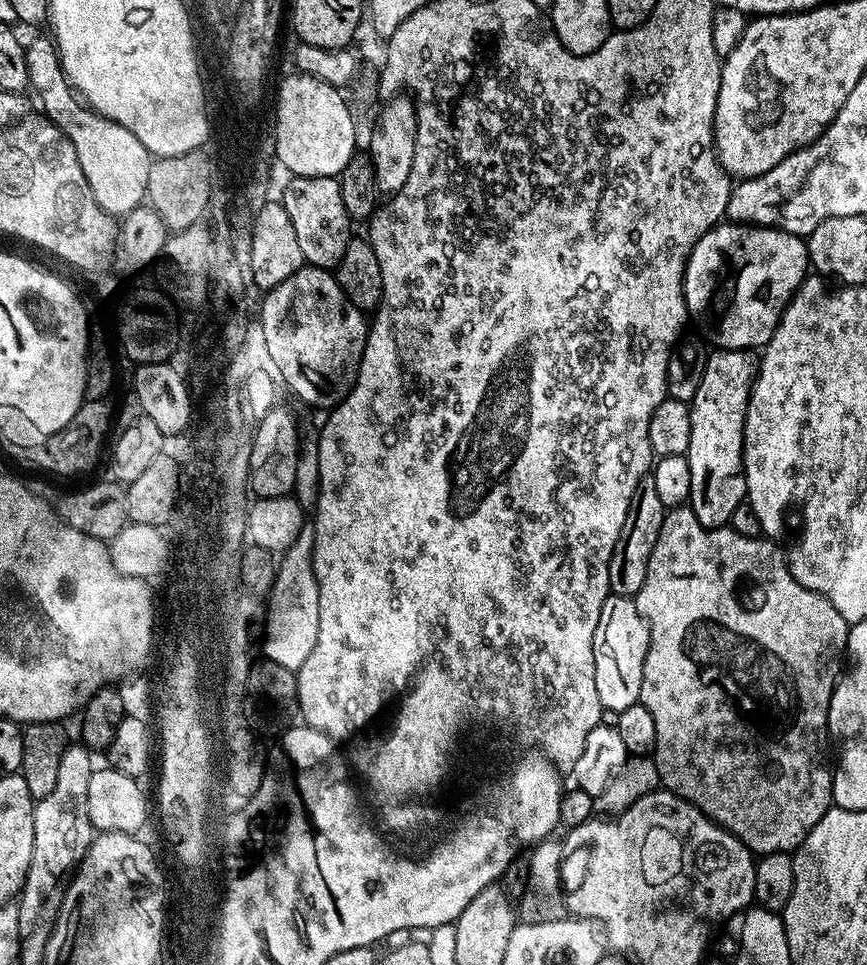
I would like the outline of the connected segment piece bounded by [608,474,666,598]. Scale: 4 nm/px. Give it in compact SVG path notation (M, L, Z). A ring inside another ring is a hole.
M651 474L643 476L638 482L638 490L634 490L634 498L630 498L630 510L626 510L626 522L622 522L622 534L618 534L614 554L610 554L608 587L611 595L635 598L638 590L642 590L642 582L646 582L646 566L650 554L654 554L654 542L658 542L665 511L662 498L658 498L658 489L654 487L654 478Z

